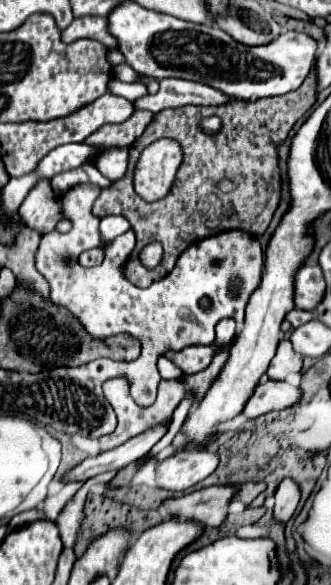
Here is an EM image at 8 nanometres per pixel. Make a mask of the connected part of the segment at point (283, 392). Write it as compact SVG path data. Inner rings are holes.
M261 381L253 397L247 401L243 415L247 419L253 419L275 409L281 411L293 407L299 401L301 401L301 387L295 387L287 381Z

